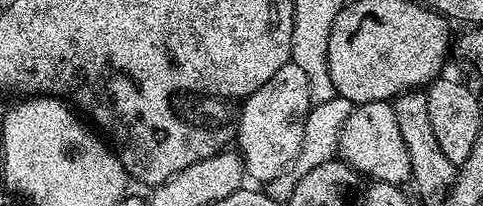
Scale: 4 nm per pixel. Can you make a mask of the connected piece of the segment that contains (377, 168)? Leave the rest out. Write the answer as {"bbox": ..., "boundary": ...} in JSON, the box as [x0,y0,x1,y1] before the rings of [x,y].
{"bbox":[337,100,411,185],"boundary":[[[378,100],[354,105],[341,130],[337,156],[356,172],[371,180],[406,185],[411,178],[409,150],[405,150],[405,138],[401,138],[401,129],[397,127],[394,103]]]}

